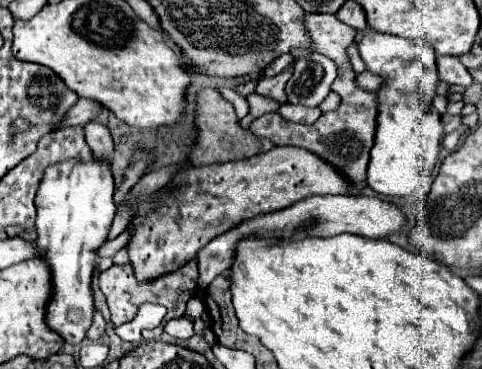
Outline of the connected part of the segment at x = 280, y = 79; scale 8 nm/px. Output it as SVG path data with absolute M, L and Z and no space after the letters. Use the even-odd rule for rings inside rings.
M292 62L290 68L286 68L284 72L276 74L276 76L272 76L272 78L262 78L262 80L258 82L258 86L256 86L256 92L262 94L262 96L270 96L270 98L278 100L280 104L284 104L284 102L286 102L284 86L286 86L286 82L290 80L292 72L294 72L294 62Z

